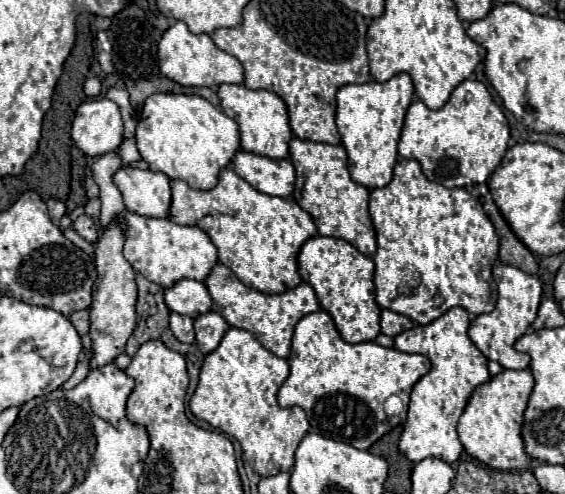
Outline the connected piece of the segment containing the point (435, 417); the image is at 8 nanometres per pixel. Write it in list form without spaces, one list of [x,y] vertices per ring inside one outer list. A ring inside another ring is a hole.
[[[453,307],[429,325],[415,325],[413,329],[395,335],[395,349],[407,353],[423,353],[431,361],[431,371],[423,375],[411,391],[409,413],[399,437],[399,451],[413,463],[425,457],[439,457],[447,463],[459,459],[463,445],[457,437],[457,421],[469,401],[473,389],[489,381],[487,357],[473,345],[467,335],[469,315],[463,307]]]

